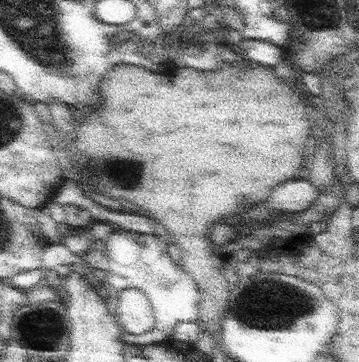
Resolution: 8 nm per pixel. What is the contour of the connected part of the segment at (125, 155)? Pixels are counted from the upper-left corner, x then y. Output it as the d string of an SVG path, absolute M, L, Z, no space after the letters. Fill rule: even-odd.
M247 60L246 62L233 64L225 63L221 68L209 70L209 72L199 71L180 64L178 68L175 68L173 77L170 77L169 74L151 72L151 70L139 66L120 65L111 69L103 77L101 85L99 85L99 92L101 92L101 102L103 104L97 106L93 116L87 116L81 124L75 124L75 131L73 132L75 132L74 138L77 138L77 146L71 148L61 136L57 136L54 141L60 150L73 152L73 154L70 154L72 162L75 162L73 158L75 160L91 158L89 164L81 164L81 166L75 164L79 168L77 170L79 172L79 182L85 186L85 188L81 188L84 192L90 191L109 196L109 198L118 200L124 205L143 210L158 222L163 223L164 228L171 236L171 243L174 243L180 250L182 256L180 265L197 283L200 292L200 317L198 318L200 326L210 333L215 343L219 345L223 319L226 317L227 310L229 310L231 284L226 279L222 269L223 257L214 250L215 245L210 239L210 228L222 218L247 212L251 207L256 207L261 202L267 202L269 196L279 184L299 178L304 165L305 142L309 138L309 122L307 122L307 106L305 106L305 102L308 102L308 99L303 94L305 92L304 86L300 84L298 79L293 80L292 83L287 83L279 78L273 68Z

